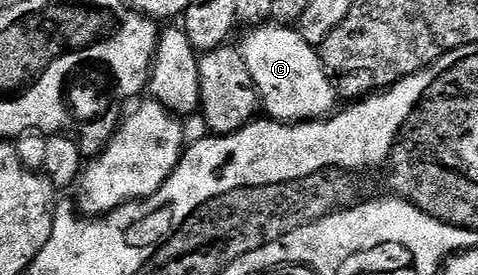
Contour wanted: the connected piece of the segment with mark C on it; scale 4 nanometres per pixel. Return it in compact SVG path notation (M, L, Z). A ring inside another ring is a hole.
M263 22L252 28L255 29L241 43L241 51L259 91L262 111L270 119L284 122L306 122L330 117L337 108L337 88L323 67L322 55L313 45L305 42L294 27L278 22Z

